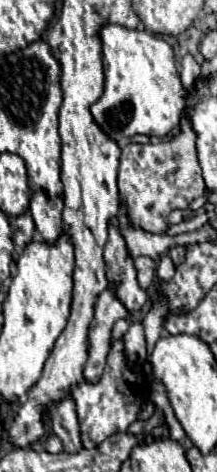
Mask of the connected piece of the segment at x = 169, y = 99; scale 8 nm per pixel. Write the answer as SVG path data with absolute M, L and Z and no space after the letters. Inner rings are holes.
M117 24L101 28L105 90L91 106L93 120L117 144L127 142L135 134L163 138L179 124L185 108L185 88L179 80L175 54L171 46L145 30L131 30Z

